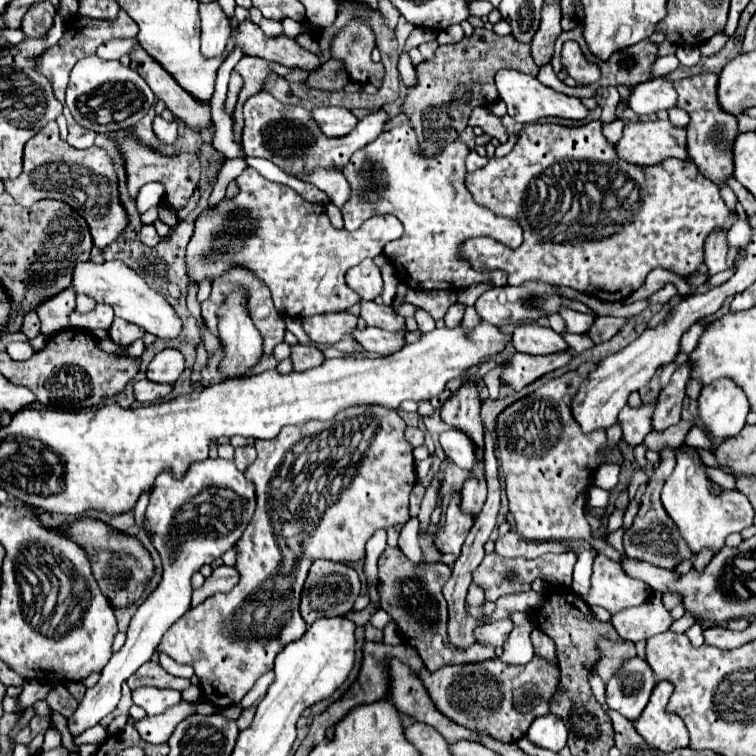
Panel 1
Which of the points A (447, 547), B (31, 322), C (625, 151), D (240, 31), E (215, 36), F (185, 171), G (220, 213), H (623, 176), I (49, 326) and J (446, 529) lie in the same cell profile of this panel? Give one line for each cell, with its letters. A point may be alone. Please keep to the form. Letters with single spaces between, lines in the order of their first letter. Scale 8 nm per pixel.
A J
B
C
D
E
F
G
H
I

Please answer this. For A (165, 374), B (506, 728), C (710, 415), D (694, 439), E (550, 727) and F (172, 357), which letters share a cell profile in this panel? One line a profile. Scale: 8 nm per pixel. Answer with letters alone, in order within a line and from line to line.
A F
B
C
D
E

